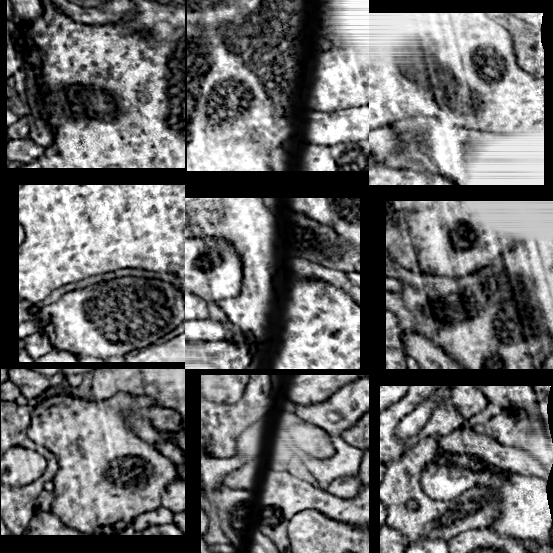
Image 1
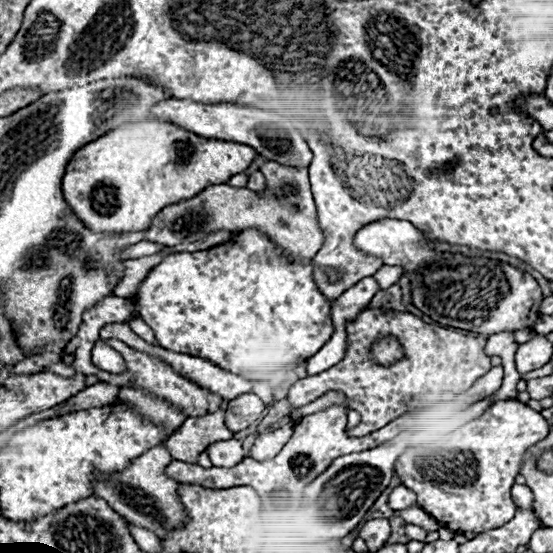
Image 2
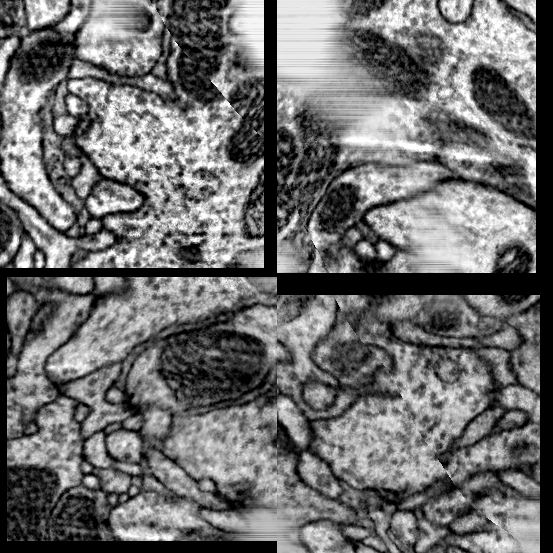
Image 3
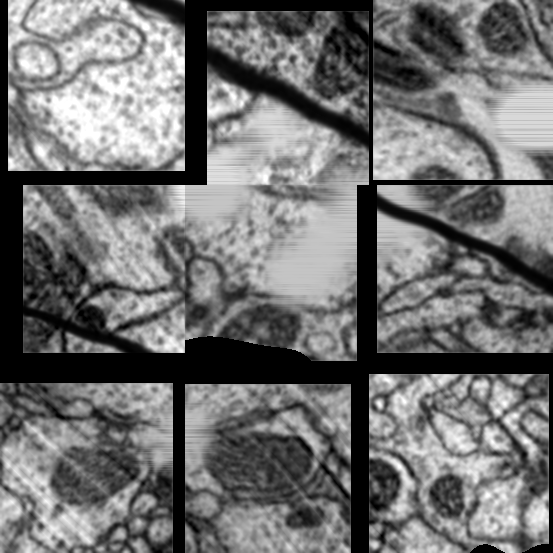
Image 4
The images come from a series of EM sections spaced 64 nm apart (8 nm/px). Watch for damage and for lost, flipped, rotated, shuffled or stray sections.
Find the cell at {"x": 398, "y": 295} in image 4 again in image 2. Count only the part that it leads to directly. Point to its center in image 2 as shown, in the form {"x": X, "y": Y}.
{"x": 139, "y": 327}

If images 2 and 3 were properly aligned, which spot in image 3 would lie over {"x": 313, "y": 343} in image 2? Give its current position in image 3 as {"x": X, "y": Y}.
{"x": 338, "y": 465}

